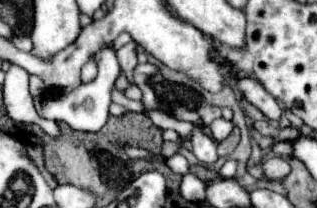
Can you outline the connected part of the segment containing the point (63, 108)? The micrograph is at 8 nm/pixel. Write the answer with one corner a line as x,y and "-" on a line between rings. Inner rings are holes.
111,47
101,49
101,53
97,55
97,67
99,67
97,77
93,81
89,81
89,83
81,83
71,93
55,95
55,97
51,97
51,99
47,99
43,103
41,103
41,97
35,97
35,107
37,107
39,115
45,117
45,119
53,119
53,121
65,121
69,127
73,127
77,131
87,131
87,133
101,131
103,125
109,119
111,93
115,89
115,81
123,73
121,73
121,65
117,65
117,57
115,57
115,51

